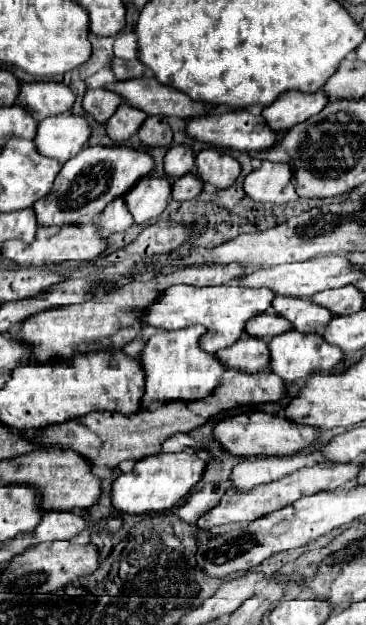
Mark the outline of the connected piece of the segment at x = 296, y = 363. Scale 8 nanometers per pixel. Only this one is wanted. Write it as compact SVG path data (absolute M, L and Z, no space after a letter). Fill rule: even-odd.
M287 331L283 335L277 335L269 339L269 351L271 351L271 369L277 373L287 385L295 381L303 381L311 375L329 375L335 365L345 361L345 353L339 347L333 347L325 343L325 339L319 333L299 333L299 331Z

